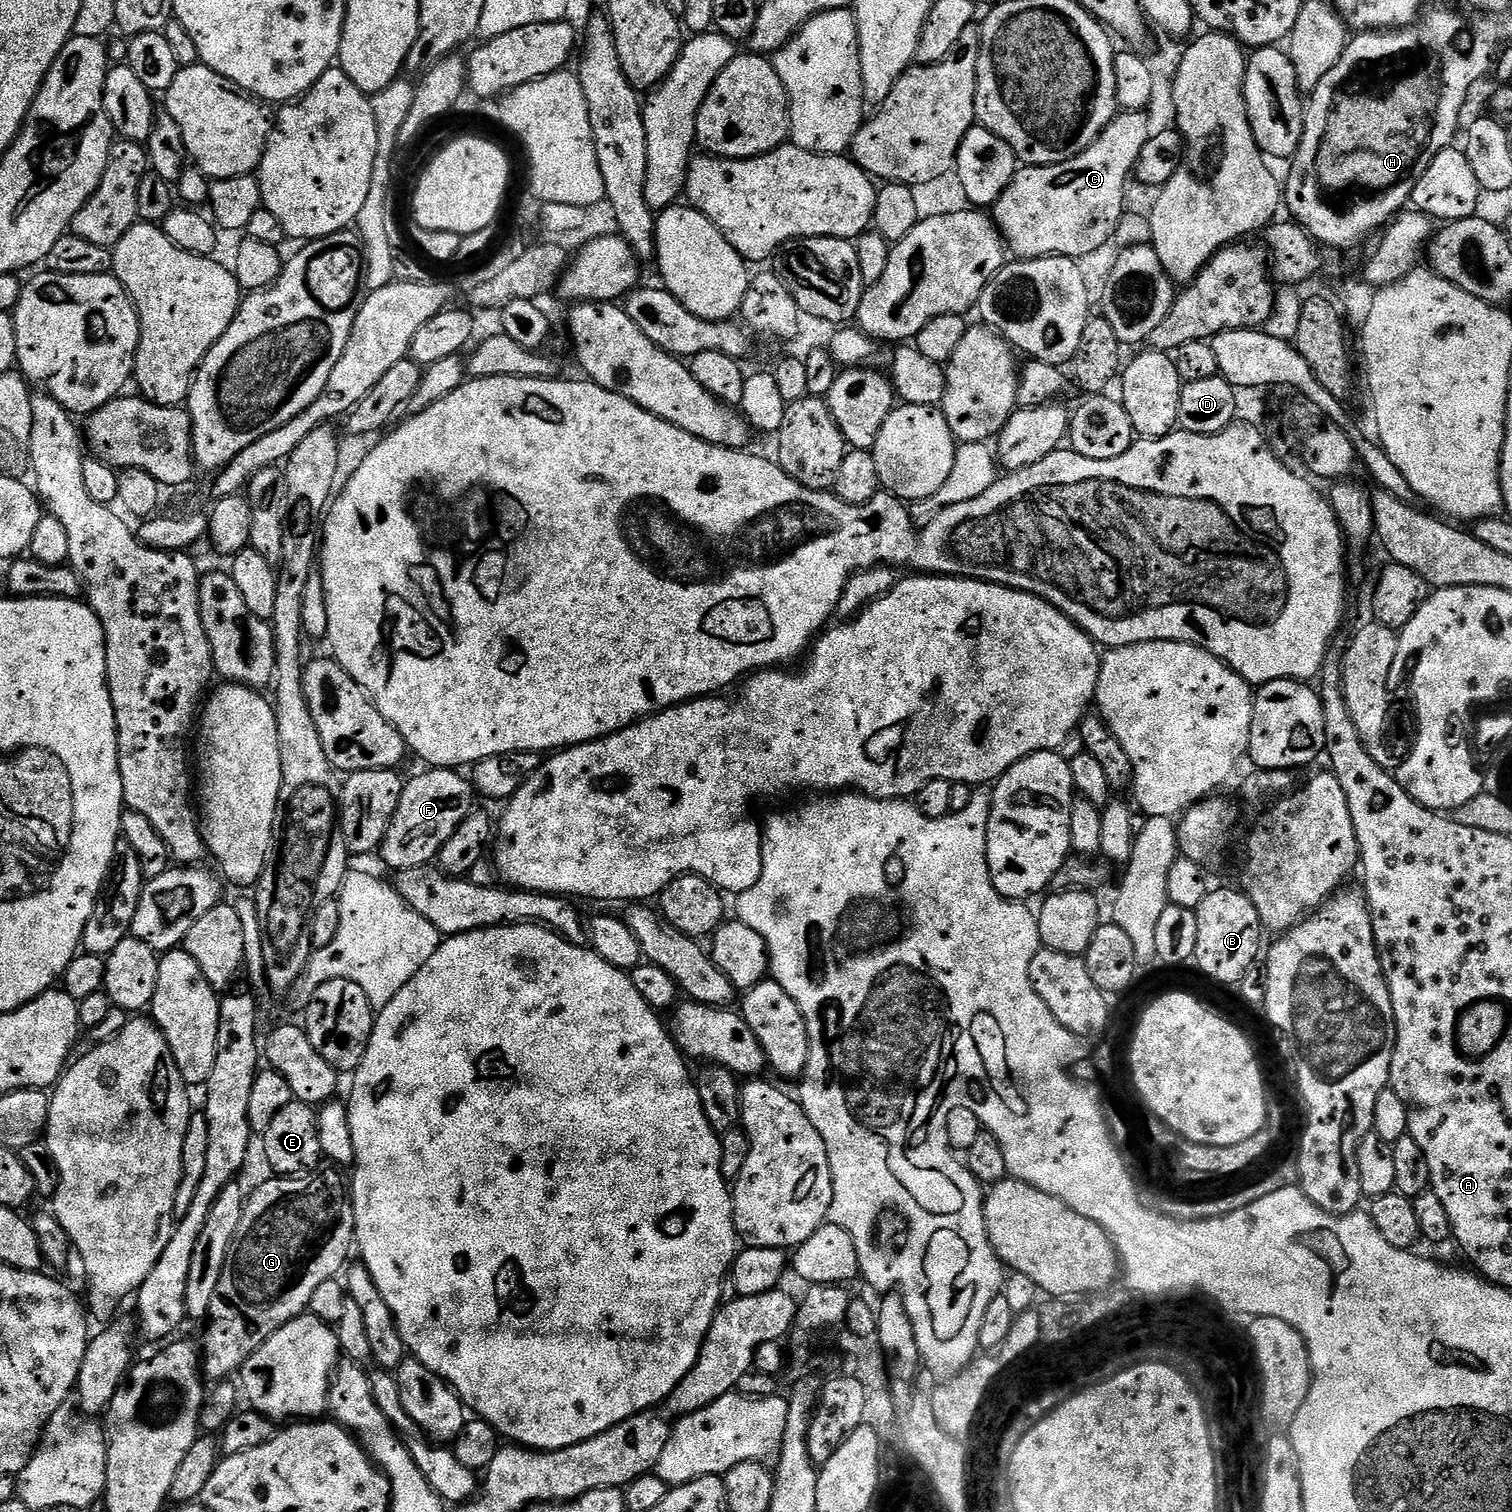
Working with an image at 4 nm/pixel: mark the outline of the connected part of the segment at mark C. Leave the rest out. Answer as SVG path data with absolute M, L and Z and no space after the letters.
M1117 111L1106 130L1102 130L1102 134L1098 134L1096 141L1086 150L1082 150L1082 154L1066 162L1024 166L1017 171L990 212L1004 238L1007 251L1013 257L1022 260L1037 260L1043 256L1077 258L1103 249L1113 239L1119 220L1126 211L1124 183L1128 176L1130 180L1133 175L1138 154L1142 154L1142 146L1146 146L1150 135L1148 115L1147 111Z

